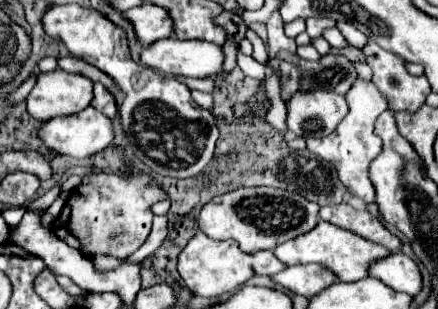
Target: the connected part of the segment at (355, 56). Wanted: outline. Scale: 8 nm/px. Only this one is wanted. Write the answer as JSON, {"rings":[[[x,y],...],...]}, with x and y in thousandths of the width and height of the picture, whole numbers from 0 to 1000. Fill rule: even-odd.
{"rings":[[[788,152],[781,159],[756,155],[756,168],[751,168],[751,175],[785,178],[788,184],[797,188],[797,194],[801,197],[836,204],[836,191],[829,175],[829,165],[824,159],[808,152]]]}

